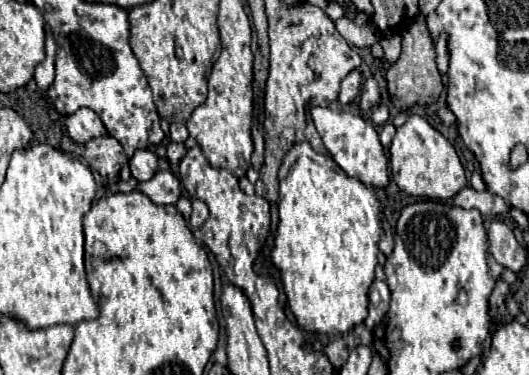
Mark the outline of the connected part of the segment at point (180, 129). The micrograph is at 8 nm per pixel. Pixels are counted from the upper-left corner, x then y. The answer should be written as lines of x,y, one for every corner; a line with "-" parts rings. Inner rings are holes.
172,122
170,124
170,138
172,142
184,142
188,138
188,130
182,122

